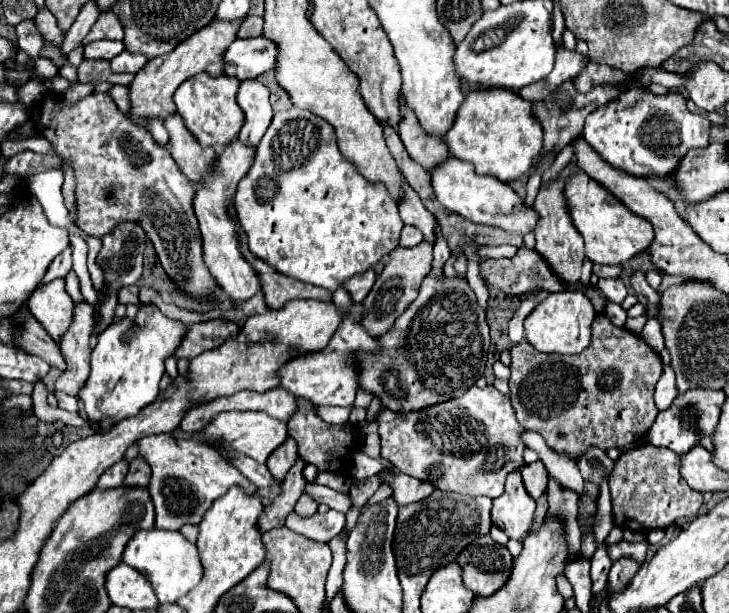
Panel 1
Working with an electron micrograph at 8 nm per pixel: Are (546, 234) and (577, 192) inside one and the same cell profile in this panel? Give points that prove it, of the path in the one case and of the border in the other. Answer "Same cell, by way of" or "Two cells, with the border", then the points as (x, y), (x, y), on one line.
Two cells, with the border (576, 168), (567, 177), (564, 192), (566, 193), (567, 207), (570, 208), (572, 222), (584, 239), (585, 256)

